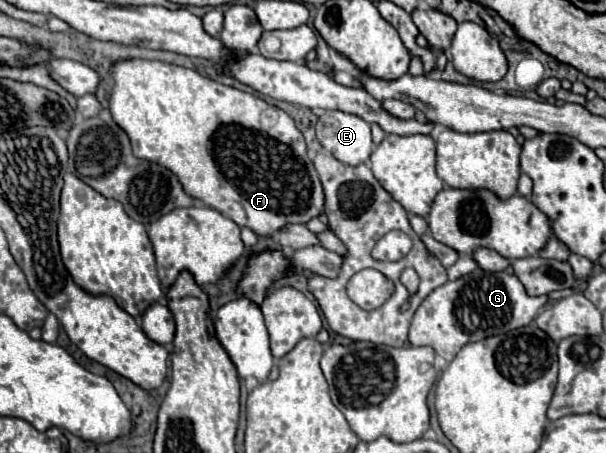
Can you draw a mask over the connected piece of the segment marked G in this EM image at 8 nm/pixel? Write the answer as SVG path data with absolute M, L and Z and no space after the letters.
M478 268L468 276L438 286L424 298L412 318L408 342L412 346L432 346L438 356L442 356L446 362L452 362L456 352L468 342L480 342L482 338L528 326L540 308L546 306L546 302L548 296L530 298L524 294L524 286L516 276Z

